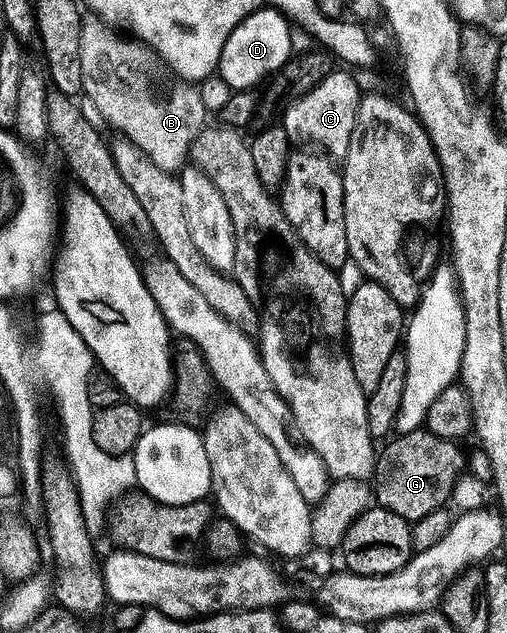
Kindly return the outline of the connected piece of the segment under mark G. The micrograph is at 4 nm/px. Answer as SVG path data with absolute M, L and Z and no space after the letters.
M427 429L398 435L383 447L386 448L383 451L381 448L372 476L377 506L396 513L396 517L404 517L413 525L451 502L454 487L459 481L456 471L461 471L461 455L454 453L456 449L442 445L442 439Z

